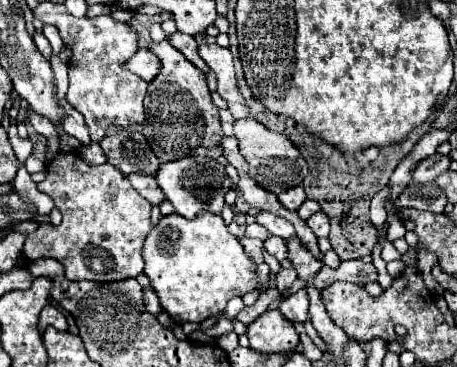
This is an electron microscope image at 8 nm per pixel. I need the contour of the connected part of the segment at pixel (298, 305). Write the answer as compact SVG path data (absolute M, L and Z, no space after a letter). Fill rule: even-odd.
M298 290L296 294L286 296L278 310L290 320L290 322L304 322L308 320L308 294L306 290Z

